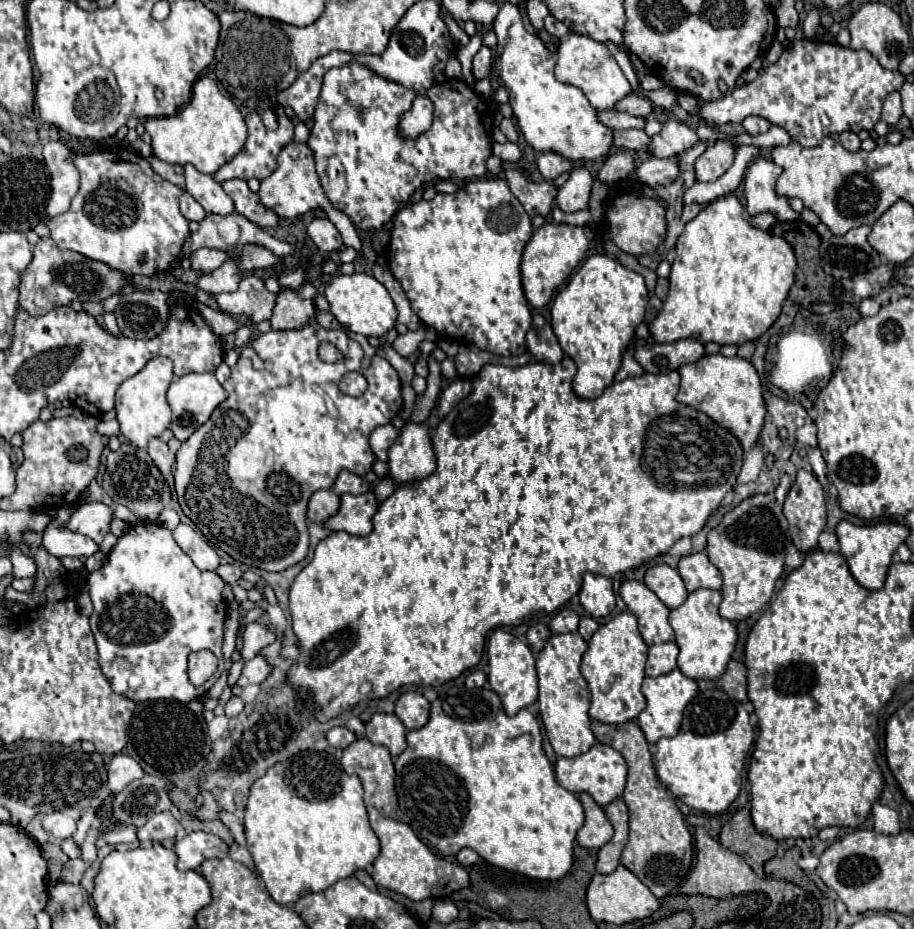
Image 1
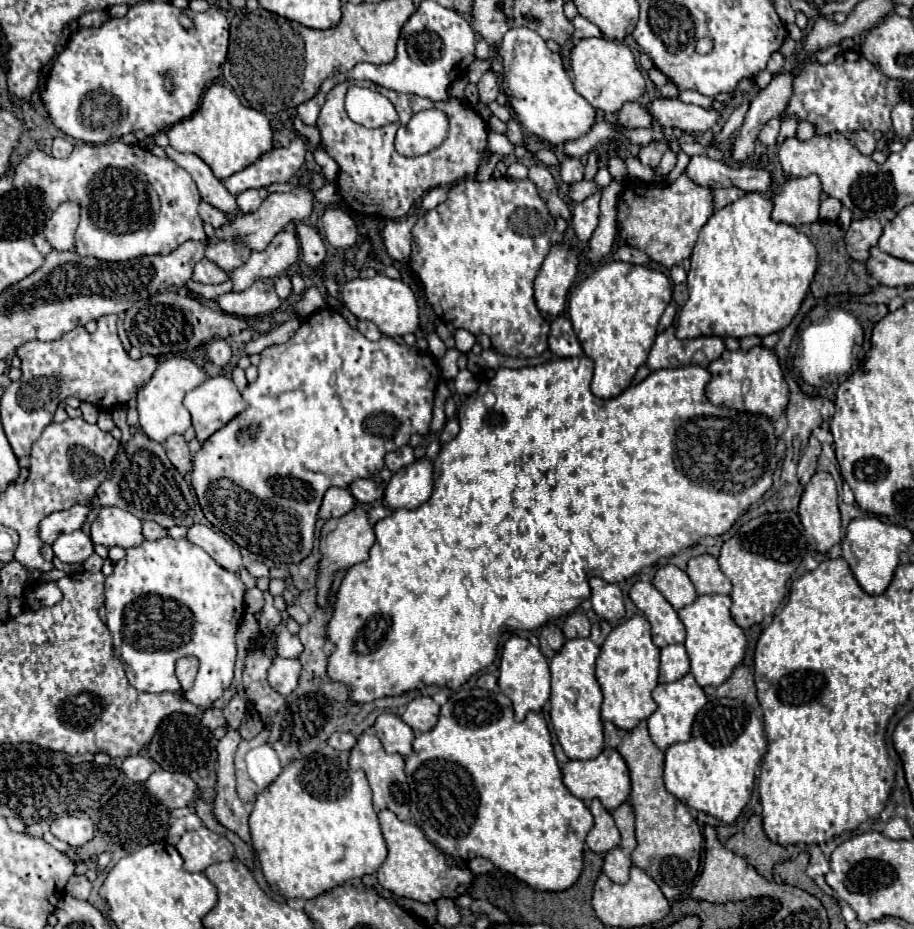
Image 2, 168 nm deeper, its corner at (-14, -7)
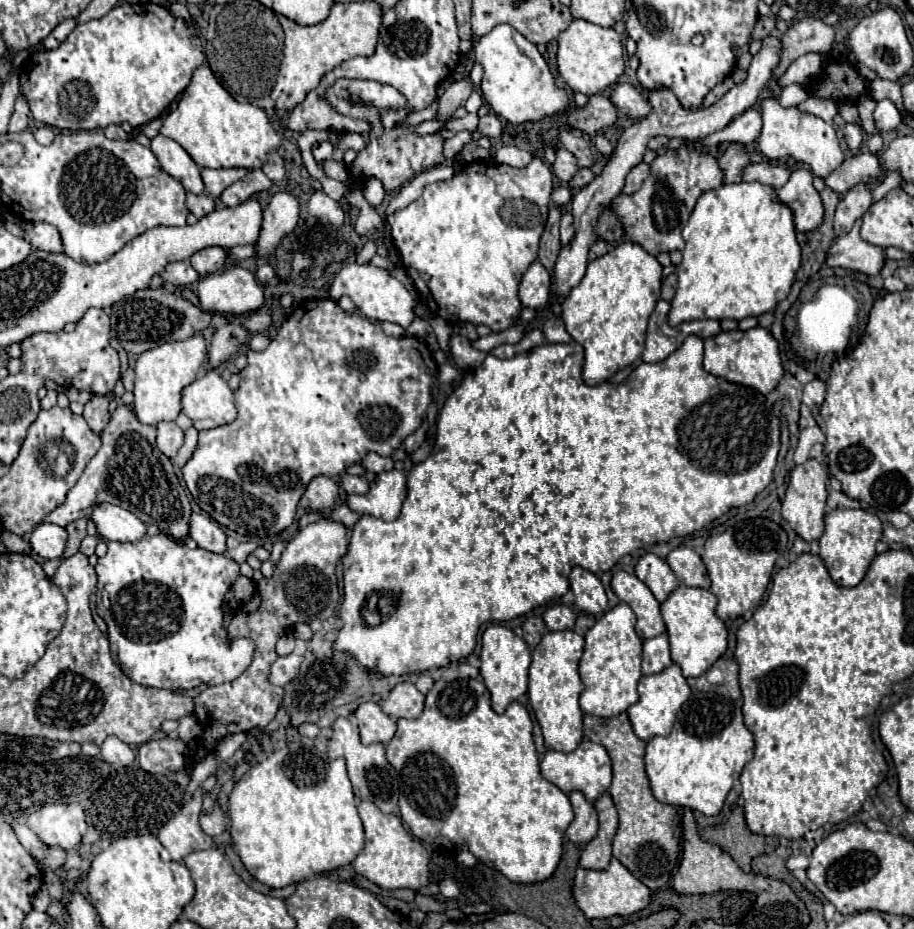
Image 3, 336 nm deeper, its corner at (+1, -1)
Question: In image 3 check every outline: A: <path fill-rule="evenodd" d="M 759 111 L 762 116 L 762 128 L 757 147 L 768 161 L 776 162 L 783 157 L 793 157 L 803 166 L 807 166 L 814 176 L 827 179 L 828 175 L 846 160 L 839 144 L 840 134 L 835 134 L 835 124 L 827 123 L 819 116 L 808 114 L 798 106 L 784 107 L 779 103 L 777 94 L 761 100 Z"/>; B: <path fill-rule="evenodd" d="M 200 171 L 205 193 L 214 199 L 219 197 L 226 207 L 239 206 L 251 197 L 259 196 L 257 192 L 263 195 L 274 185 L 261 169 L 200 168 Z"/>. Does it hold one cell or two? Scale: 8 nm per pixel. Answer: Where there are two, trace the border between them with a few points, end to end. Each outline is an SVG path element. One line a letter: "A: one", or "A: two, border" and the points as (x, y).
A: one
B: two, border (248, 171), (243, 177), (233, 181), (219, 196)

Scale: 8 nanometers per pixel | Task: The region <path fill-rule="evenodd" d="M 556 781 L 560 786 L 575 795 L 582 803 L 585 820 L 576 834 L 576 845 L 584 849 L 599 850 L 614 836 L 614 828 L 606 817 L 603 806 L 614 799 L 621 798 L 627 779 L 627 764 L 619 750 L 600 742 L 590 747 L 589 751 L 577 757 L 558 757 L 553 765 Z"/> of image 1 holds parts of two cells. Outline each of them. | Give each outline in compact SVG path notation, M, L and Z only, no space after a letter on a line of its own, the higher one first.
M600 742L590 747L589 751L577 757L558 757L553 765L556 781L560 786L575 795L586 792L596 804L606 806L614 799L621 798L627 779L627 764L619 750Z
M581 792L578 798L584 809L585 820L576 834L576 845L597 851L614 836L614 828L603 806L596 804L590 794Z

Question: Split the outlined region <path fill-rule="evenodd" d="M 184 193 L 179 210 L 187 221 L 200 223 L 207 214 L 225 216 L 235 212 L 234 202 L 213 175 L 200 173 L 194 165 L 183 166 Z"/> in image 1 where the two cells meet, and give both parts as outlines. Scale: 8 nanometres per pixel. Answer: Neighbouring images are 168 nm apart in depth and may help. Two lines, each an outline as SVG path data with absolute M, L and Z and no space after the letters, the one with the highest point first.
M186 163L183 166L183 176L184 190L204 207L206 214L225 216L235 212L234 202L213 175L200 173L194 165Z
M184 190L179 198L179 210L187 221L200 223L207 216L204 207Z

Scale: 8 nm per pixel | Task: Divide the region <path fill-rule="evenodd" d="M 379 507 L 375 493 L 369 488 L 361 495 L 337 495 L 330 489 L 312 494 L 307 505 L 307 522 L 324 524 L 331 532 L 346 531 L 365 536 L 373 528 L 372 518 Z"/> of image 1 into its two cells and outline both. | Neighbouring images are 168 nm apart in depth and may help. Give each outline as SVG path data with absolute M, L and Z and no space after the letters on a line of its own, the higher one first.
M332 488L314 492L307 505L307 522L323 524L328 517L338 512L340 502L340 496Z
M369 488L361 495L345 493L340 501L338 512L324 521L324 527L331 532L346 531L356 536L371 533L372 518L379 507L373 490Z

